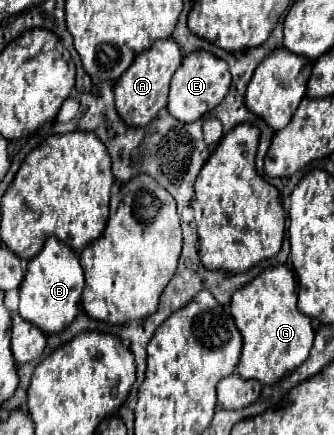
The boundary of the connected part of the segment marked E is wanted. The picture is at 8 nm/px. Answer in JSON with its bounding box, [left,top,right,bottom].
[168,51,230,123]

